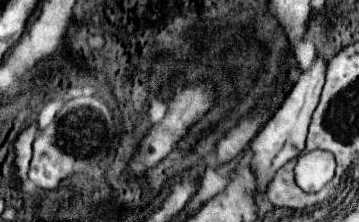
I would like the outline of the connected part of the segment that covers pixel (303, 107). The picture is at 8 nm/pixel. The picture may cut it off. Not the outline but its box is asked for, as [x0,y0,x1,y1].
[251,55,327,193]

